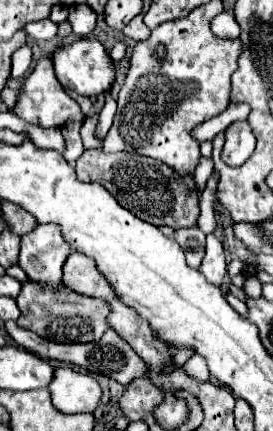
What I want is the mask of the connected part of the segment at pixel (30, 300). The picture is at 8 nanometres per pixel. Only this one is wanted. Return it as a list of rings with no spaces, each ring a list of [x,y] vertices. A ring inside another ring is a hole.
[[[27,280],[23,282],[23,288],[17,296],[17,306],[21,310],[21,316],[17,320],[21,328],[29,328],[35,334],[55,342],[97,342],[109,328],[107,324],[107,316],[111,312],[109,304],[101,298],[77,294],[67,286],[53,290]]]

